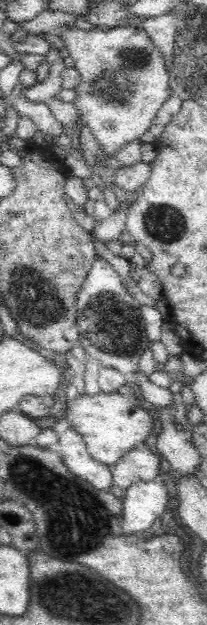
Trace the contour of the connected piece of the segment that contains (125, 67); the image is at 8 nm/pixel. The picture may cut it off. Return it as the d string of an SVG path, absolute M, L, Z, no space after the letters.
M116 26L115 28L106 30L82 30L78 27L74 29L64 28L59 36L64 39L65 49L68 50L69 56L75 61L75 68L81 76L76 89L75 101L73 103L79 109L86 126L90 127L90 131L94 133L94 137L96 137L96 141L98 141L99 144L98 153L100 152L102 159L104 159L104 156L107 155L114 156L123 147L123 144L129 143L132 139L140 139L140 135L142 135L144 131L148 131L148 128L152 125L153 119L156 117L156 114L158 114L160 107L162 107L163 103L172 93L169 84L169 71L167 70L167 65L165 64L162 52L158 49L158 47L156 47L156 45L154 45L154 42L148 35L148 32L144 31L144 29L140 27Z

